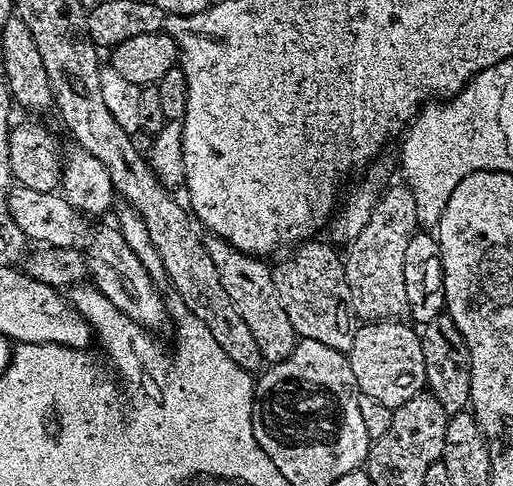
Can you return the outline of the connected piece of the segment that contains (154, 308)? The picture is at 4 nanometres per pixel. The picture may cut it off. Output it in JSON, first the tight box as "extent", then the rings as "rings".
{"extent":[85,224,169,330],"rings":[[[103,224],[99,228],[99,232],[95,232],[85,244],[85,255],[89,261],[89,276],[95,287],[101,290],[101,294],[105,294],[105,298],[109,298],[109,302],[113,302],[113,306],[117,306],[117,310],[121,310],[121,314],[125,314],[129,318],[133,318],[133,322],[137,322],[141,327],[148,330],[156,330],[163,323],[168,323],[169,308],[163,298],[155,289],[156,281],[145,270],[145,266],[141,262],[141,258],[137,258],[137,254],[133,254],[133,250],[129,246],[129,242],[125,242],[122,231],[118,227]]]}

